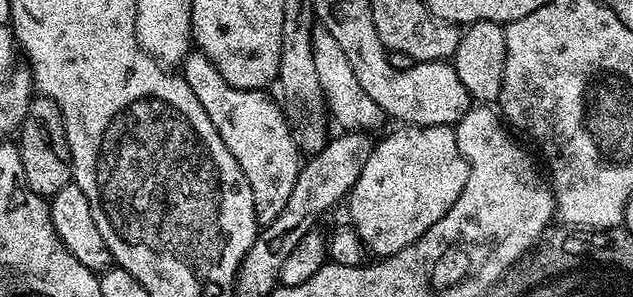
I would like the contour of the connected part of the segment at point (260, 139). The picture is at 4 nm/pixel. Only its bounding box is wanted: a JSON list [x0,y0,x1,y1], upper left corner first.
[179,51,303,227]

